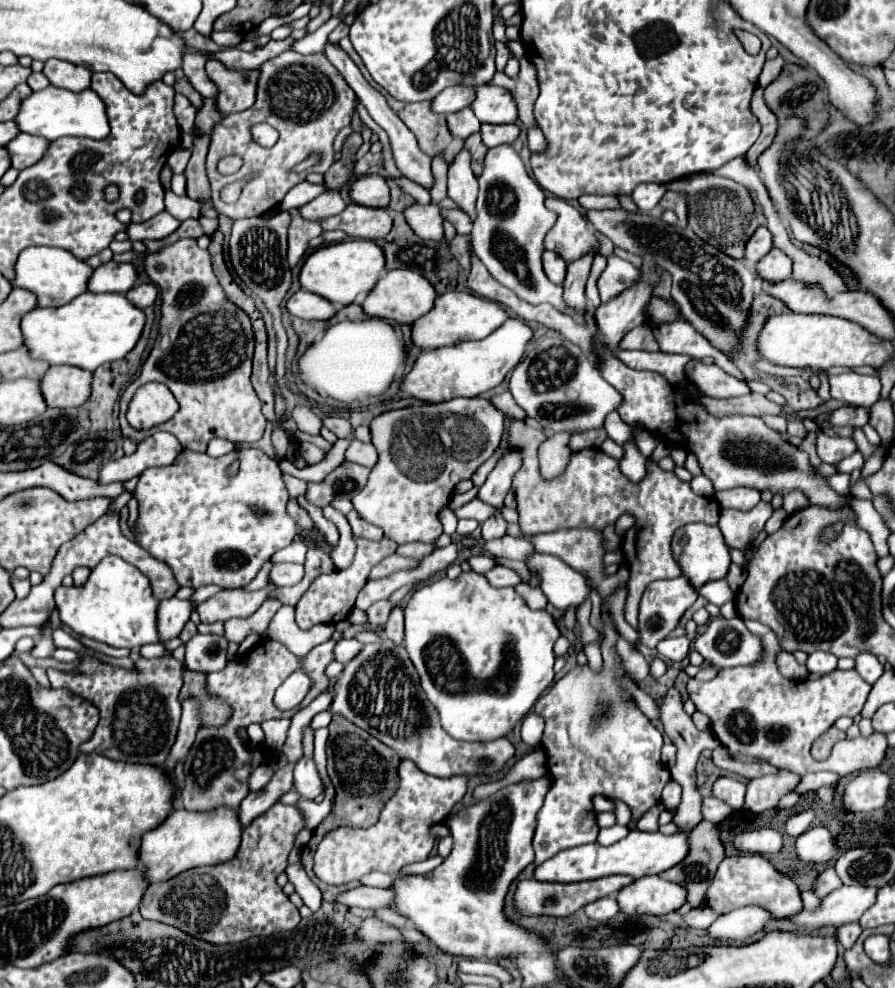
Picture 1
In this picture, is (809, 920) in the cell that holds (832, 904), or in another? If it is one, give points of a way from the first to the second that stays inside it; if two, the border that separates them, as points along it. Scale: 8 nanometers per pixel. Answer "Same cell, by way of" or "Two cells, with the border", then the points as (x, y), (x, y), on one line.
Same cell, by way of (823, 915)

